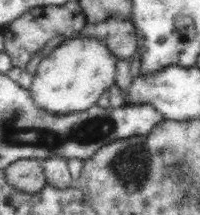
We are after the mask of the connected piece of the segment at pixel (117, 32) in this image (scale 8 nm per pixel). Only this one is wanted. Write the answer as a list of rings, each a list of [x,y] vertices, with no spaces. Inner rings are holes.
[[[109,20],[95,25],[88,24],[81,31],[86,37],[98,37],[104,41],[119,59],[131,61],[137,53],[136,27],[132,21]]]

